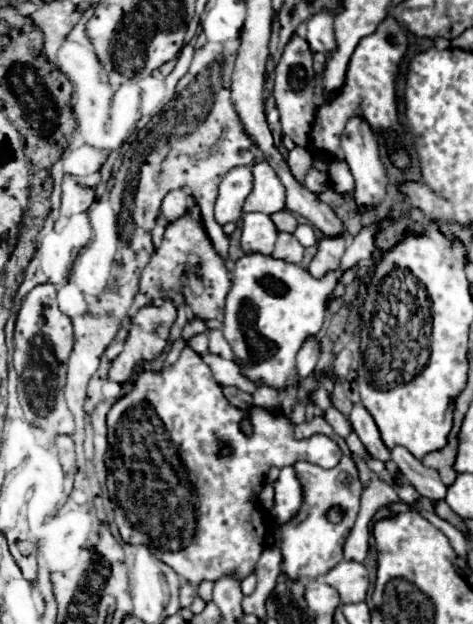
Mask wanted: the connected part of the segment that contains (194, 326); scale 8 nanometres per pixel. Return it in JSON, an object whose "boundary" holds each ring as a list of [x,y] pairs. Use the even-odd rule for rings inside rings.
{"boundary":[[[193,318],[191,322],[185,324],[185,328],[183,328],[183,338],[189,340],[191,336],[195,336],[195,334],[199,334],[199,332],[205,332],[205,322],[203,322],[201,318]]]}

